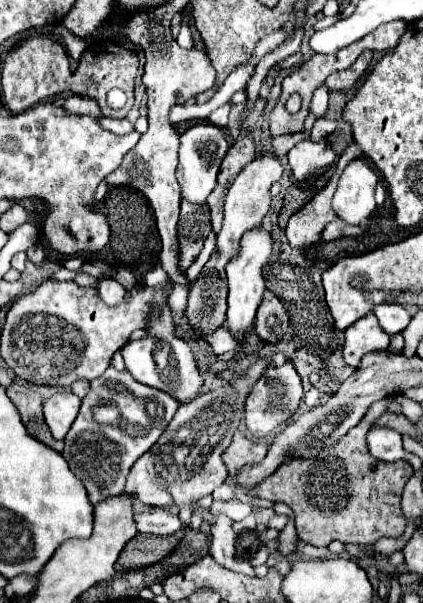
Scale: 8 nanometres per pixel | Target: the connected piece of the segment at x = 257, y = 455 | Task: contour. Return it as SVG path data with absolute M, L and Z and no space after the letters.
M235 432L231 446L223 454L223 462L227 464L227 470L231 476L235 476L243 466L261 462L267 456L269 444L257 444L249 442L241 432Z

